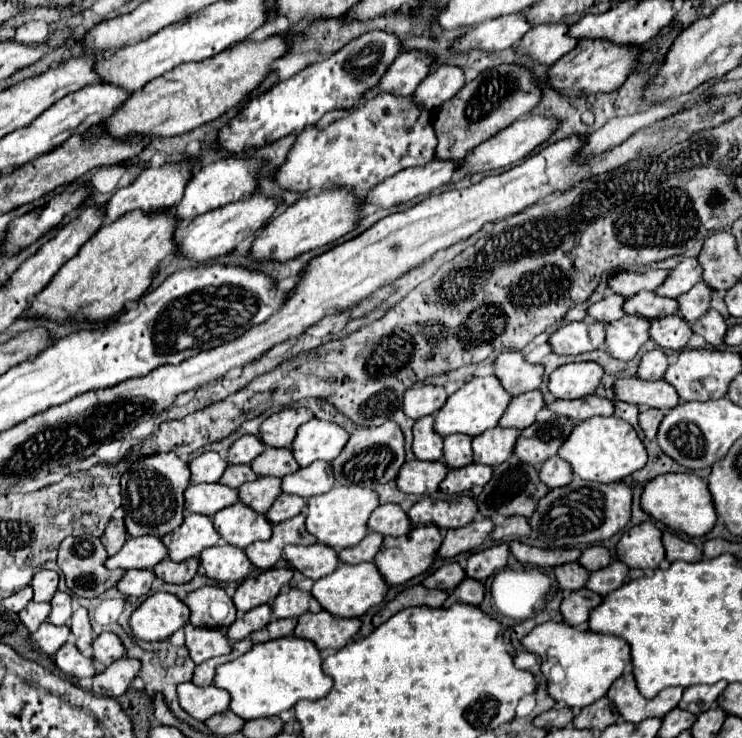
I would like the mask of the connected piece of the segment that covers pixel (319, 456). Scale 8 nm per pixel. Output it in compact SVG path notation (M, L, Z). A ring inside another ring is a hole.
M311 418L299 428L291 450L299 466L309 466L315 460L335 460L347 442L349 434L339 424Z

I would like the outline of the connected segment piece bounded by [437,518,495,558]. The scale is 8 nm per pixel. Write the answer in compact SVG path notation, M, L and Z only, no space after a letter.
M483 518L481 522L471 522L461 528L451 528L451 530L447 530L445 540L437 554L443 558L453 558L461 552L475 550L493 532L493 528L495 528L495 524L491 518Z

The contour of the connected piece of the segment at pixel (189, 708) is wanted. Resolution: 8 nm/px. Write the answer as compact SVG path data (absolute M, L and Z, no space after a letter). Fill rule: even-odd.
M183 682L177 688L179 704L197 720L207 720L213 714L225 712L229 708L229 694L215 684L197 686L193 682Z

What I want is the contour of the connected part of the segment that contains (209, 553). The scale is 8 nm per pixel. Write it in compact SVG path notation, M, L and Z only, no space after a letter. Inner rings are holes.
M217 544L201 552L201 566L205 574L219 582L235 582L247 578L253 570L251 560L245 556L245 550L233 548L231 544Z

